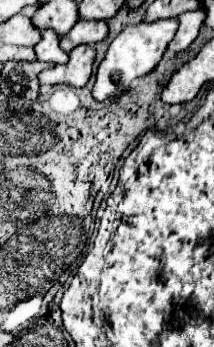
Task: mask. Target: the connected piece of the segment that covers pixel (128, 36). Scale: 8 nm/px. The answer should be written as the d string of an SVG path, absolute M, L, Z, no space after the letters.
M162 19L162 21L152 21L152 23L142 21L138 25L122 29L116 35L116 39L110 43L102 63L98 65L96 83L92 87L92 97L96 101L106 101L106 99L118 97L118 95L122 95L128 89L128 85L136 77L152 71L158 65L166 45L172 41L176 29L178 29L178 21L176 19Z

